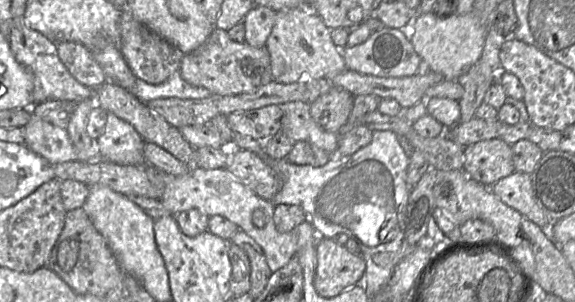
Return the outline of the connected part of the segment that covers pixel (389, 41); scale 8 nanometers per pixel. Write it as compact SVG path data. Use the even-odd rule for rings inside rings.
M385 27L372 33L368 39L356 46L345 46L341 49L346 68L365 75L378 77L406 77L416 74L423 69L423 63L415 52L409 32L405 29Z

